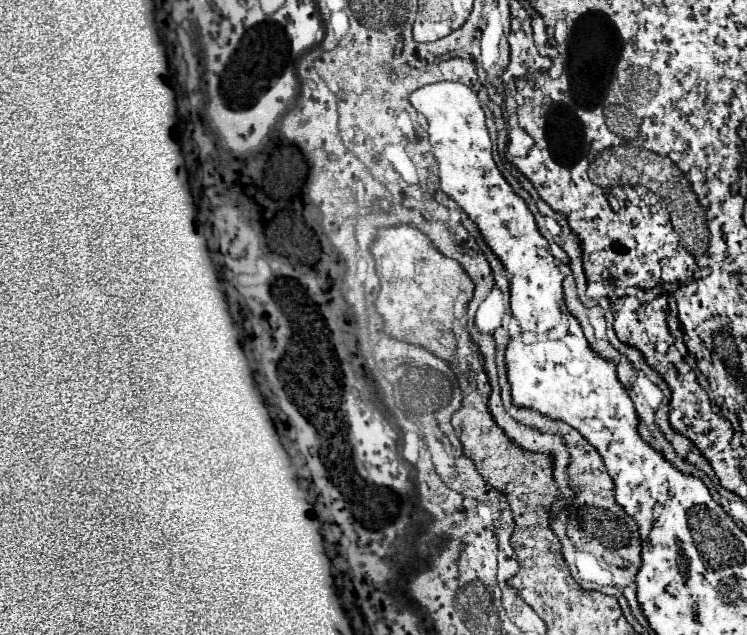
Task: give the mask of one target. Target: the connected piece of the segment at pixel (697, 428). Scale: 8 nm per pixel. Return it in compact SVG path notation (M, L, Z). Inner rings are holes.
M633 296L631 308L621 308L619 318L615 322L615 334L621 342L637 348L643 356L645 362L657 370L657 374L667 382L671 390L671 428L683 436L687 436L697 450L704 455L708 461L711 458L717 458L717 450L729 450L731 448L731 424L715 414L711 410L711 402L705 394L705 390L695 382L693 370L683 362L681 354L671 346L671 336L667 328L667 298L655 298L651 304L642 304Z

